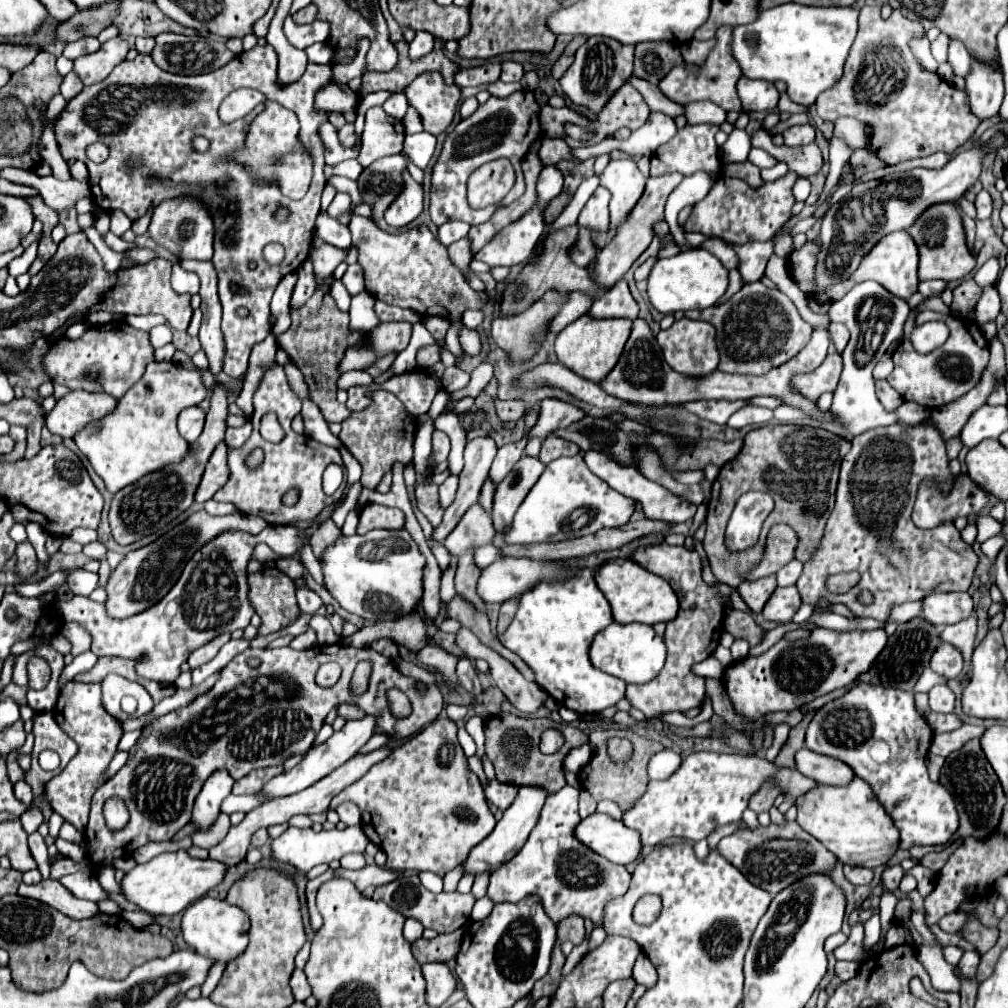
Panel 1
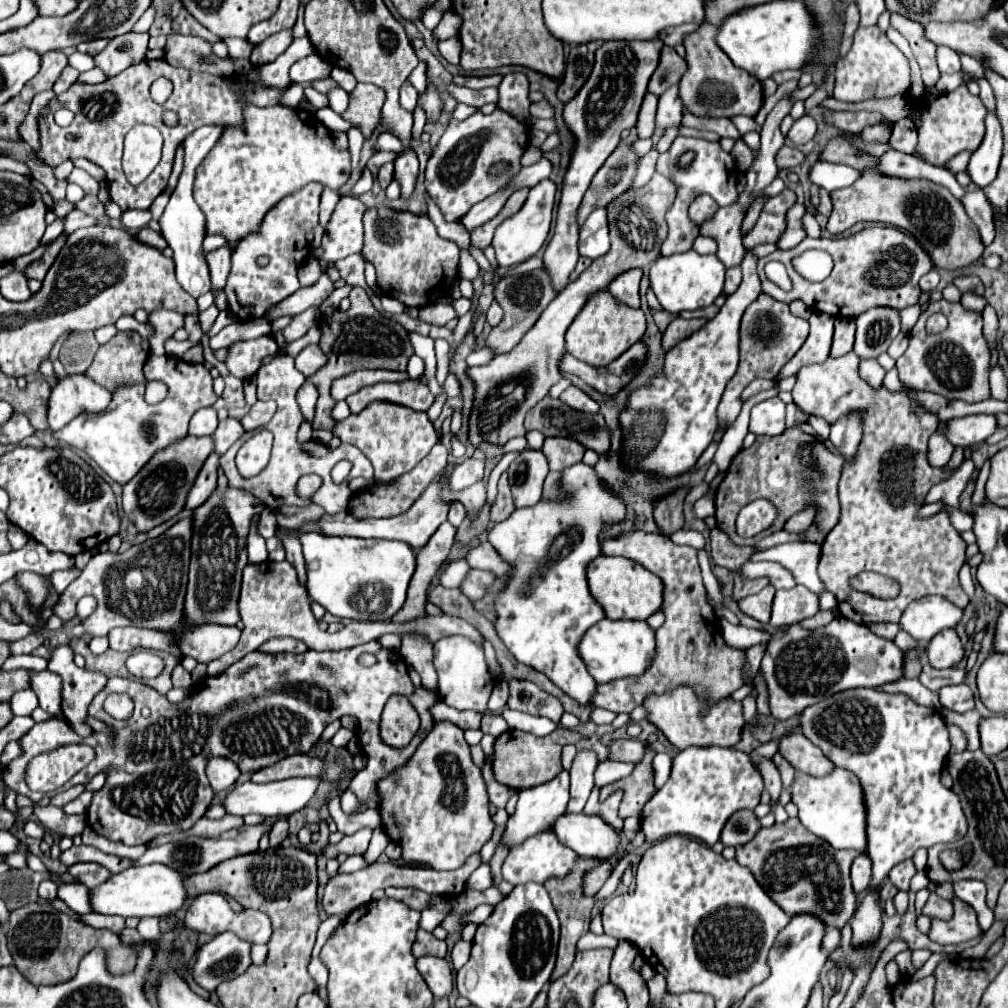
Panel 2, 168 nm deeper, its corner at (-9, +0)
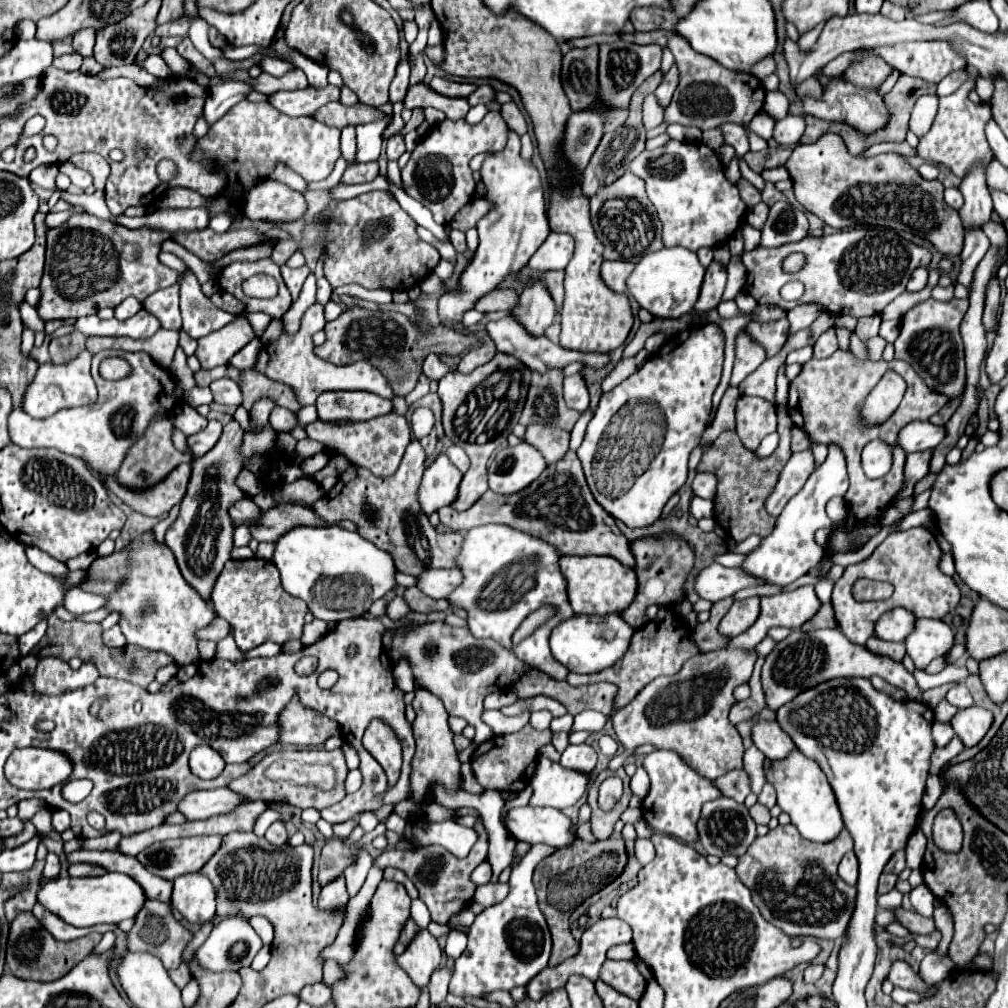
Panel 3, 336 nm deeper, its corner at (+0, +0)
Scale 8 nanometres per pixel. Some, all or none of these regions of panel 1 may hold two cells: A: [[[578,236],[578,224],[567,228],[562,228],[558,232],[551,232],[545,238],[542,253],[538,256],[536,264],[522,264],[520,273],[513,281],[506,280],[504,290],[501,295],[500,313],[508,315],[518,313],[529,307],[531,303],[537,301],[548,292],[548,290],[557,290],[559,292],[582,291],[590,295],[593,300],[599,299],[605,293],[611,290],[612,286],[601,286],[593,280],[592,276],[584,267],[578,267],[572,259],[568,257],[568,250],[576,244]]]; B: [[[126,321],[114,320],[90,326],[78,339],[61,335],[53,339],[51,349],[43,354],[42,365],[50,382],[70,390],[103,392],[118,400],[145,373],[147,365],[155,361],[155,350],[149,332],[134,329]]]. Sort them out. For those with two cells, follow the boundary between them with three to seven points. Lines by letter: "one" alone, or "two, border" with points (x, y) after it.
A: one
B: one

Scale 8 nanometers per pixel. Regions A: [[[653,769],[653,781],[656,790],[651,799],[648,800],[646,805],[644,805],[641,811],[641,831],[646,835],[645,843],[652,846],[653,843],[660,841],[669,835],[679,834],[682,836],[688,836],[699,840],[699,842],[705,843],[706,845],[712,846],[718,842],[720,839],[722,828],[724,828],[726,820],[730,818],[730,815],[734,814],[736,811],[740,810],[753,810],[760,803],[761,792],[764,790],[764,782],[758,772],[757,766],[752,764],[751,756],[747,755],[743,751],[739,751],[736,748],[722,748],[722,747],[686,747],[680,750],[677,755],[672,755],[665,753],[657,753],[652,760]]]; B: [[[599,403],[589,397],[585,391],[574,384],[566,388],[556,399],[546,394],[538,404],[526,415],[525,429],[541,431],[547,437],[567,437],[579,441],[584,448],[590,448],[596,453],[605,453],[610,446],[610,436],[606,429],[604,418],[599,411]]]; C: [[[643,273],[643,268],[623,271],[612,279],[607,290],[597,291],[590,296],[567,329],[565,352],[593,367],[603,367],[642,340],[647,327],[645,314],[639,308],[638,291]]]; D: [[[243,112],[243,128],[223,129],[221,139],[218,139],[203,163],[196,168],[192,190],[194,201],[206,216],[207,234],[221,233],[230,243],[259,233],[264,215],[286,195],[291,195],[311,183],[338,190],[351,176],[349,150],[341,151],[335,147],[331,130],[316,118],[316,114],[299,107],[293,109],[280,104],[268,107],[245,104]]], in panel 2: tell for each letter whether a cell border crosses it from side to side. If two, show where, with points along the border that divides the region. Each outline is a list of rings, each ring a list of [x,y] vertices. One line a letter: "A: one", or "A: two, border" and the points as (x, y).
A: two, border (673, 757), (671, 759), (670, 774), (657, 790)
B: two, border (559, 399), (575, 409), (597, 413)
C: two, border (606, 290), (620, 303), (638, 308)
D: one

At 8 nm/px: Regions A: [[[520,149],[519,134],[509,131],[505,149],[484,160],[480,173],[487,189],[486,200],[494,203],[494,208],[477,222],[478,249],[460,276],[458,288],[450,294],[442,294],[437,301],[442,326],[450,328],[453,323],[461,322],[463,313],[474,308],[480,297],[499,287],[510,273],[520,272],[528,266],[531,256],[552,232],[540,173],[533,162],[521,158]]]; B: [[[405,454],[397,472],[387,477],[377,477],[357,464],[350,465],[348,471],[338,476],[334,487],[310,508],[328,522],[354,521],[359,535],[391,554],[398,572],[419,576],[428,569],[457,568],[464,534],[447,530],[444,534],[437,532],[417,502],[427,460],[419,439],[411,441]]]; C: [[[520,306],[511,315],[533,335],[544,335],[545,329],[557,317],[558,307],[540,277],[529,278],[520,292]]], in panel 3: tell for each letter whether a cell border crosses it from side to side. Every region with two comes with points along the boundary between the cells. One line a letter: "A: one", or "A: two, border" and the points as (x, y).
A: one
B: one
C: one

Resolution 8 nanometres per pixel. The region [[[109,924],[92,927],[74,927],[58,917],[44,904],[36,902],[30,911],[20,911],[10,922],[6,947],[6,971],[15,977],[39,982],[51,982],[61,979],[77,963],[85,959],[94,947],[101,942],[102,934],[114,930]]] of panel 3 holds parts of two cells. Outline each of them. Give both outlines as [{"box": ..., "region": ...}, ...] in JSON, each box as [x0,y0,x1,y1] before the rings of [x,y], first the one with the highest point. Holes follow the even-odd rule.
[{"box":[32,902,115,941],"region":[[[40,902],[34,904],[32,911],[37,916],[37,920],[41,922],[42,927],[49,931],[58,941],[74,941],[90,933],[104,934],[106,931],[114,930],[115,928],[114,926],[109,926],[109,924],[93,925],[92,927],[84,928],[74,927],[52,911],[49,911],[49,908],[44,907],[44,904]]]},{"box":[6,910,101,981],"region":[[[32,910],[20,911],[10,922],[6,947],[6,971],[26,980],[56,981],[67,975],[67,972],[85,959],[89,953],[94,952],[94,947],[101,942],[101,938],[100,933],[90,933],[74,941],[58,941],[42,927]]]}]

